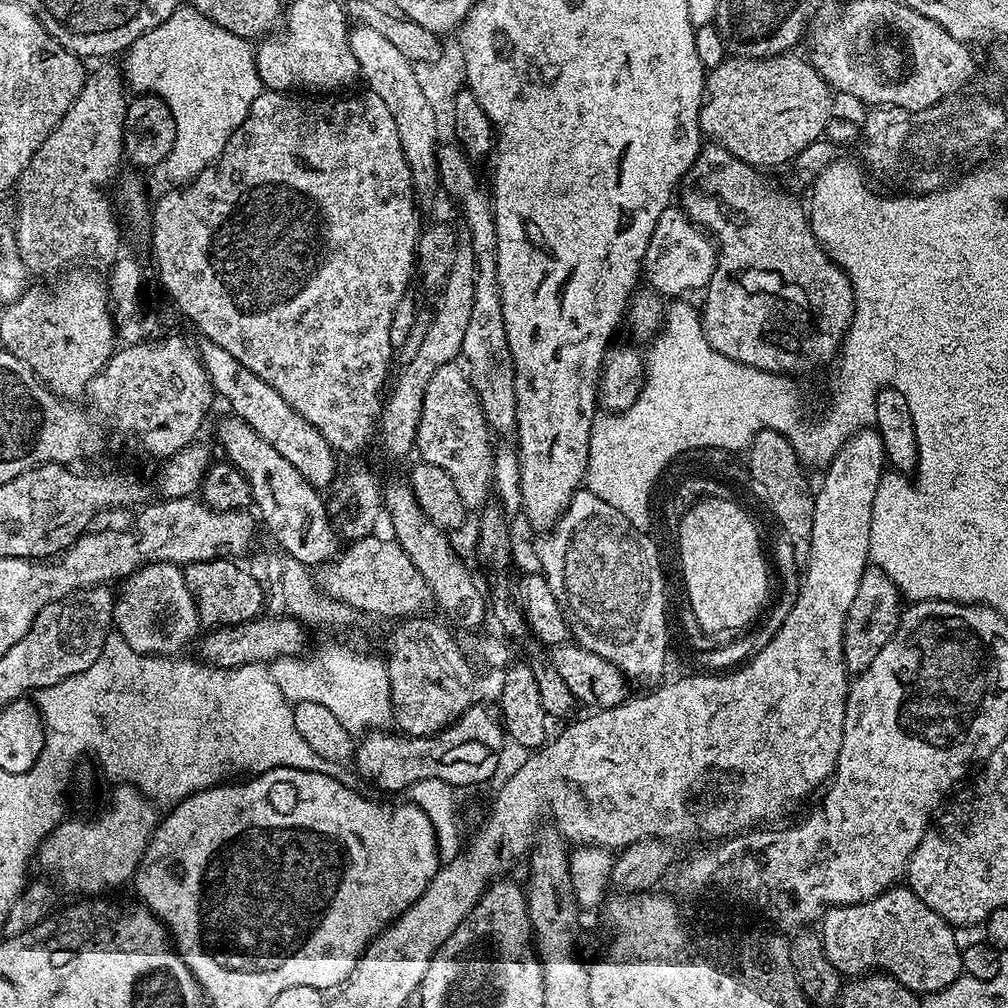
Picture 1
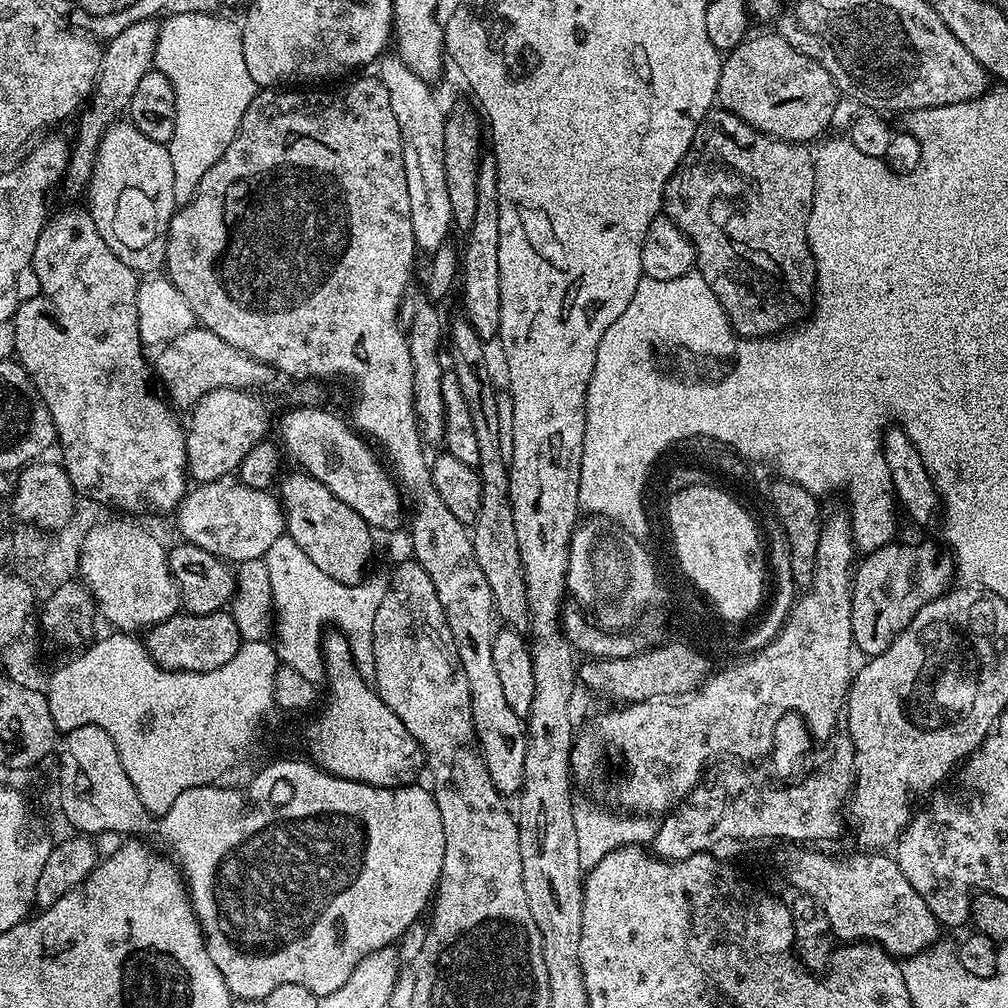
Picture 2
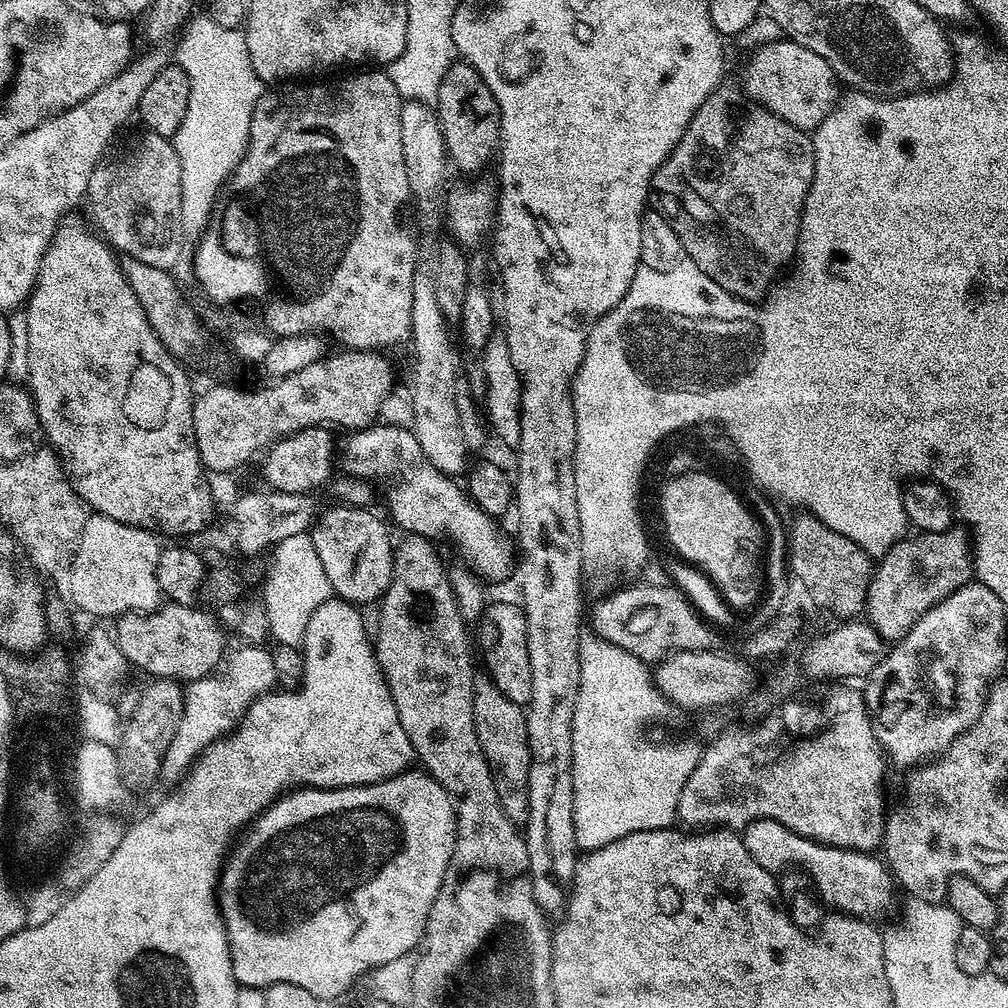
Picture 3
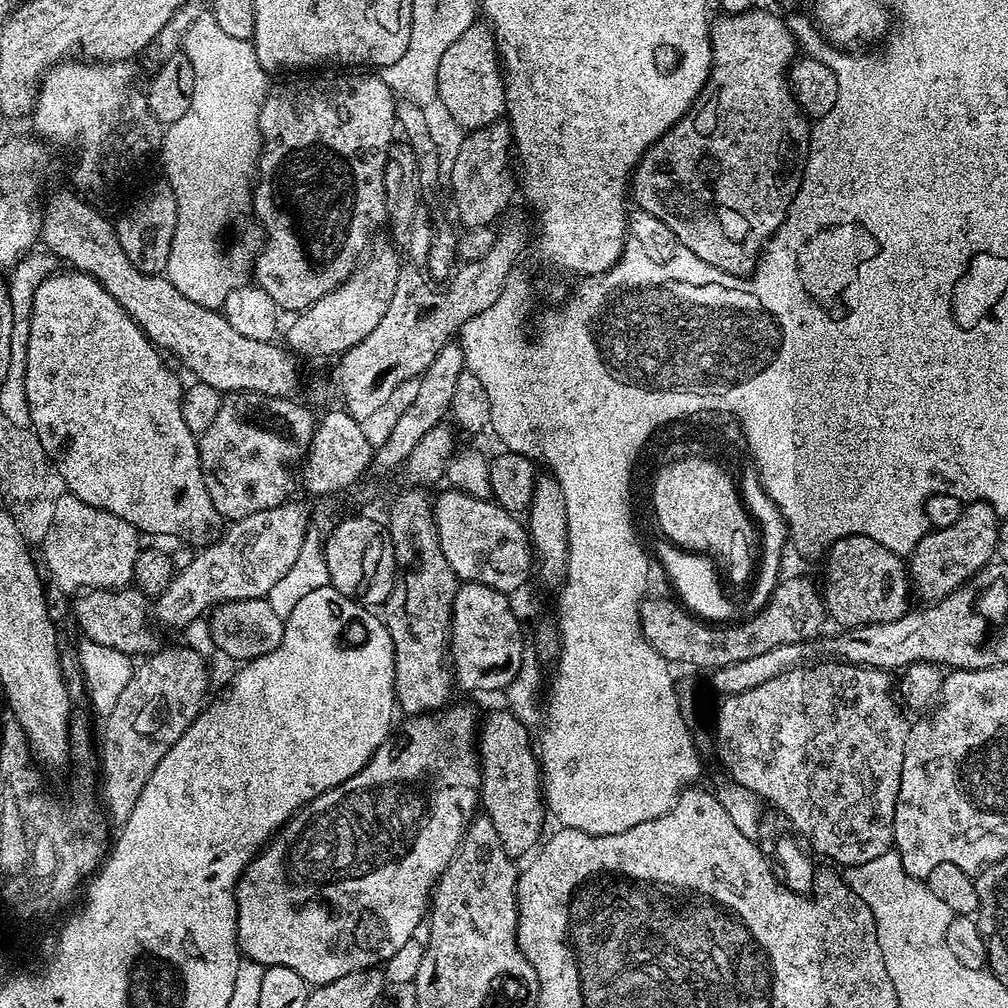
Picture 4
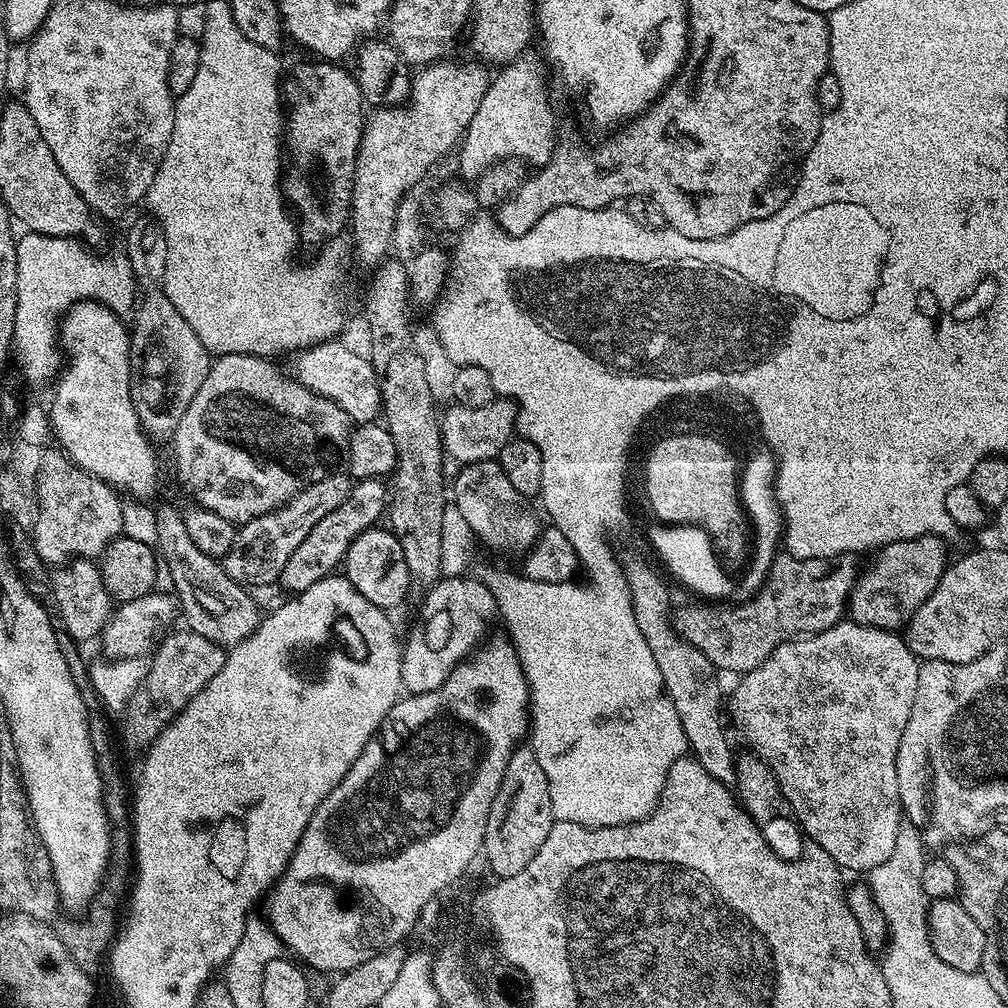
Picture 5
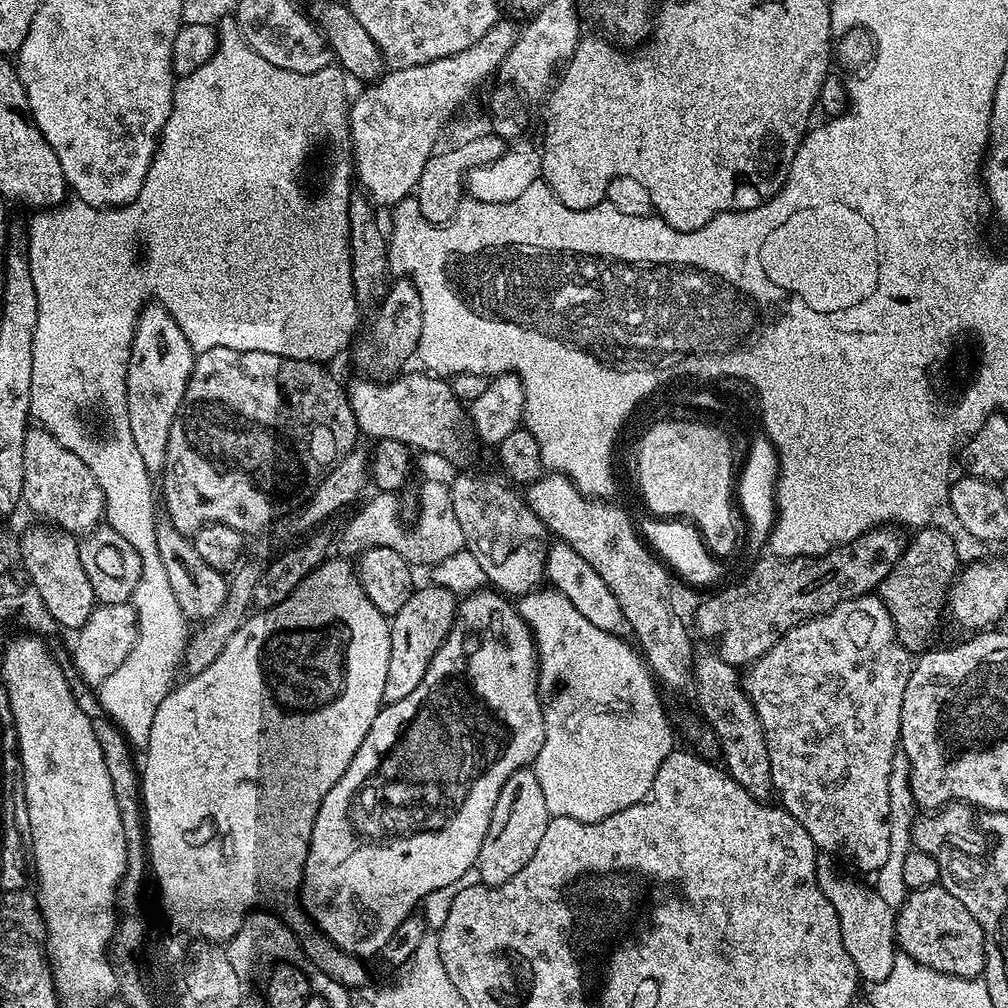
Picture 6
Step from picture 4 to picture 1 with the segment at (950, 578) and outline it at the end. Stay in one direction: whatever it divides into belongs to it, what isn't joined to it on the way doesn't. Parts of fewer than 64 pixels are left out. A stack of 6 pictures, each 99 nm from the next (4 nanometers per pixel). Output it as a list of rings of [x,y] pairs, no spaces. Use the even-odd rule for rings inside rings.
[[[869,566],[862,574],[862,582],[858,582],[858,594],[854,594],[854,603],[851,604],[850,610],[846,614],[846,626],[844,627],[844,664],[849,673],[859,674],[865,672],[878,658],[878,650],[890,642],[890,638],[895,634],[896,627],[900,625],[902,615],[902,597],[896,591],[896,584],[881,568]]]

